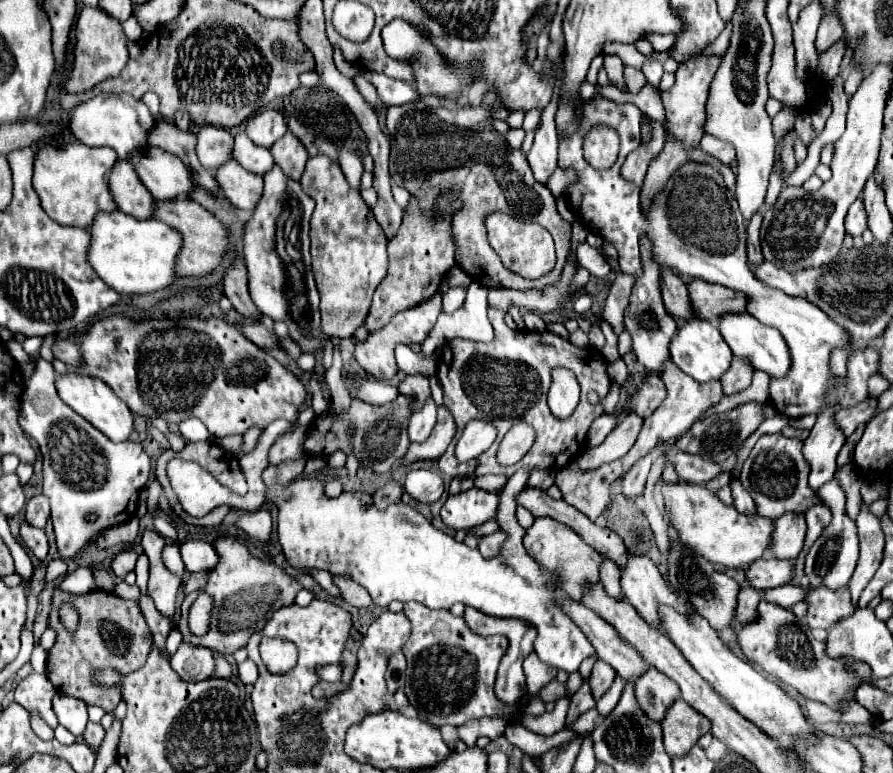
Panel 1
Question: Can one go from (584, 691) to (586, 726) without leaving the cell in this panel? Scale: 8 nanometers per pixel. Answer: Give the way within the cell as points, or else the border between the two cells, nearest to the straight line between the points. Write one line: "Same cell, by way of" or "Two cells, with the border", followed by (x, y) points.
Two cells, with the border (567, 726), (571, 725), (581, 714), (584, 714), (587, 710), (592, 710), (593, 708), (595, 708)

